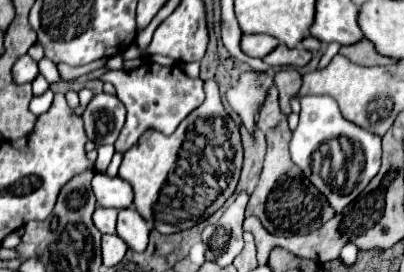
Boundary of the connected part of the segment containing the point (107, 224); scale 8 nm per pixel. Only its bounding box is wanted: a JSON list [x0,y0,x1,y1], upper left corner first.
[94,208,118,234]

